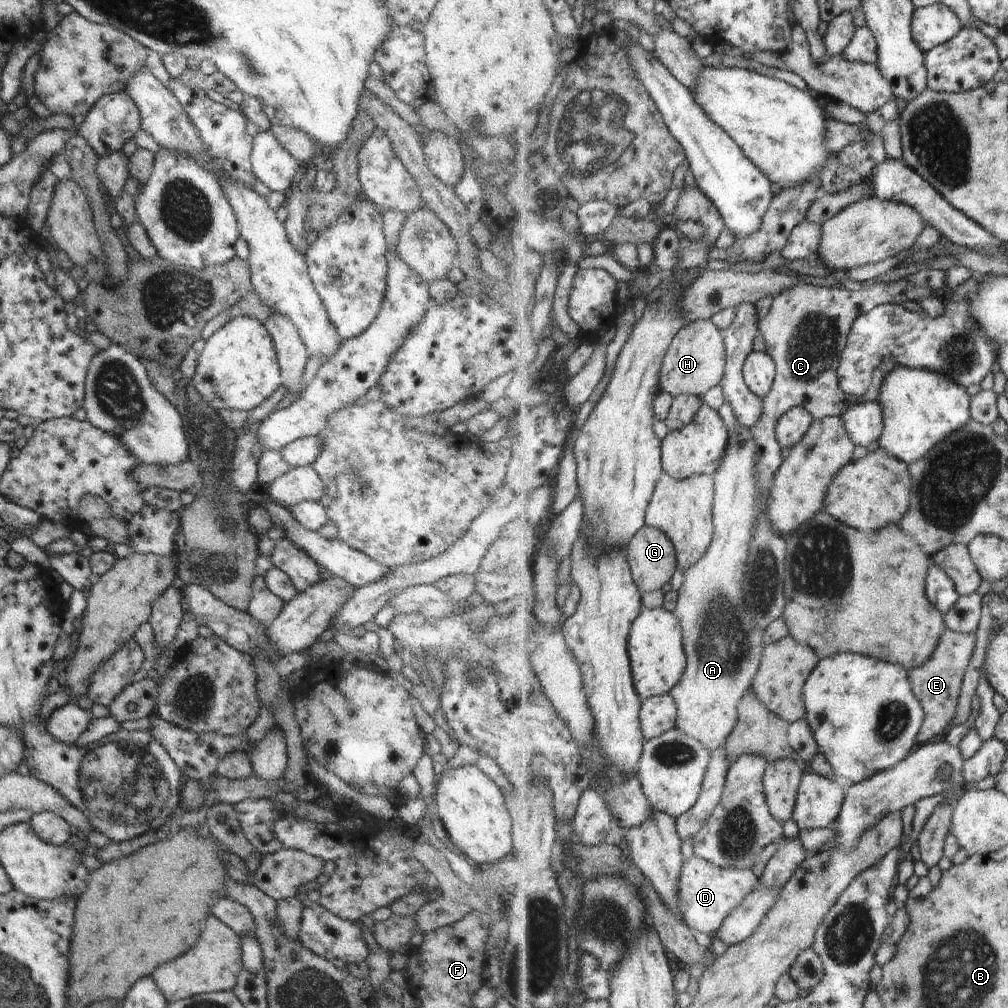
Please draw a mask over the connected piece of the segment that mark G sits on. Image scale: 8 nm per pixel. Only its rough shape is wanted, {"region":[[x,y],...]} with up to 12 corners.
{"region":[[647,525],[627,546],[642,592],[679,568],[675,542]]}

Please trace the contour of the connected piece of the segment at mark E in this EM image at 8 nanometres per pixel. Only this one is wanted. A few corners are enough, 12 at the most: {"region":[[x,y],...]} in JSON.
{"region":[[948,628],[938,651],[909,672],[927,718],[918,746],[959,714],[977,634]]}

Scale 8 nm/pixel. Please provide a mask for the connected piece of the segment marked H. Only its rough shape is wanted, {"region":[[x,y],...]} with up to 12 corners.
{"region":[[689,322],[663,366],[662,391],[703,396],[727,372],[724,332]]}

